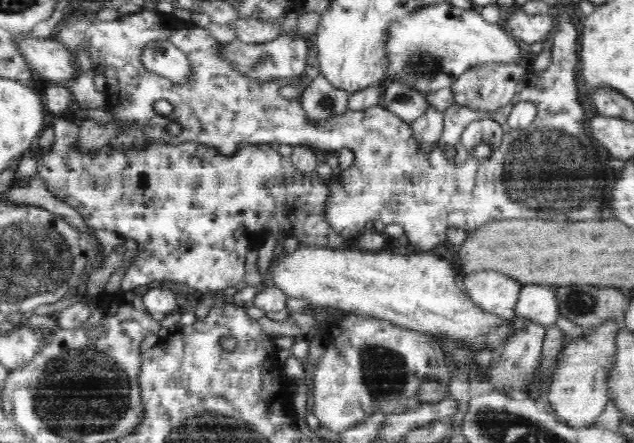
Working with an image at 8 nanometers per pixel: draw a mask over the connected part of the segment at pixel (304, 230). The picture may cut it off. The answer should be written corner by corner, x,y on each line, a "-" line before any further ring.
66,118
54,119
55,145
50,153
45,157
36,158
38,160
39,177
43,179
47,189
56,197
56,199
66,203
68,206
76,209
84,217
84,222
96,230
104,229
110,232
117,232
124,239
136,240
138,250
131,265
126,268
126,274
121,282
121,288
124,292
136,288
136,286
160,286
164,280
168,282
176,282
176,284
187,284
190,288
194,288
203,293
214,293
216,291
223,291
224,289
235,286
244,278
244,262
246,262
246,252
252,250
252,247
260,248
261,242
264,241
269,232
273,232
275,239
284,240
285,238
296,238
298,240
298,249
324,249
324,251
349,251
354,248
353,242
340,236
332,225
327,221
327,206
331,197
330,177
324,179
316,173
310,176
298,176
296,169
292,167
288,157
282,157
277,153
275,147
260,146
256,148
242,148
238,154
234,156
222,156
209,150
208,148
201,148
200,146
191,146
190,143
186,146
159,146
158,143
152,143
148,146
146,152
130,152
130,154
117,154
116,151
108,149
102,150
102,154
96,156
88,156
83,158
79,154
73,152
72,142
78,136
79,127

